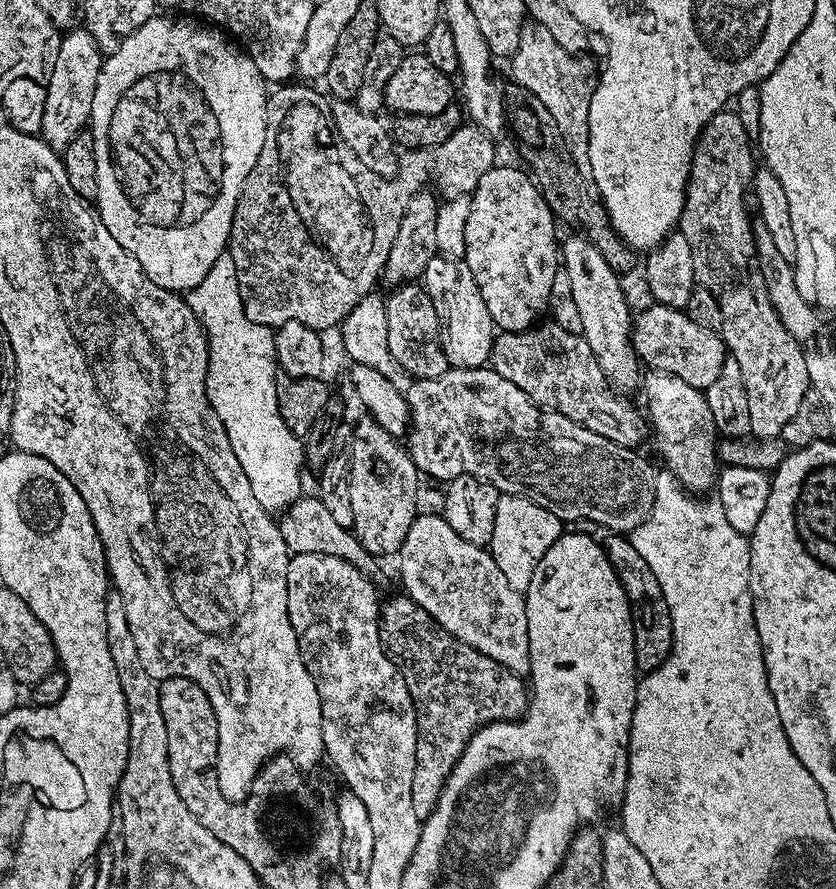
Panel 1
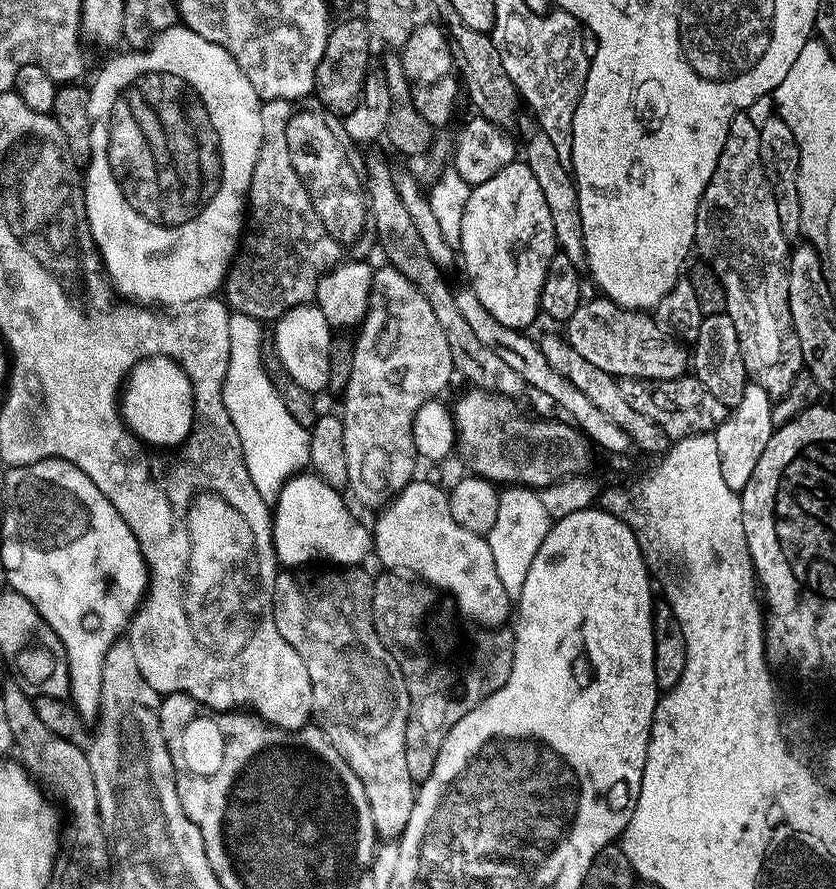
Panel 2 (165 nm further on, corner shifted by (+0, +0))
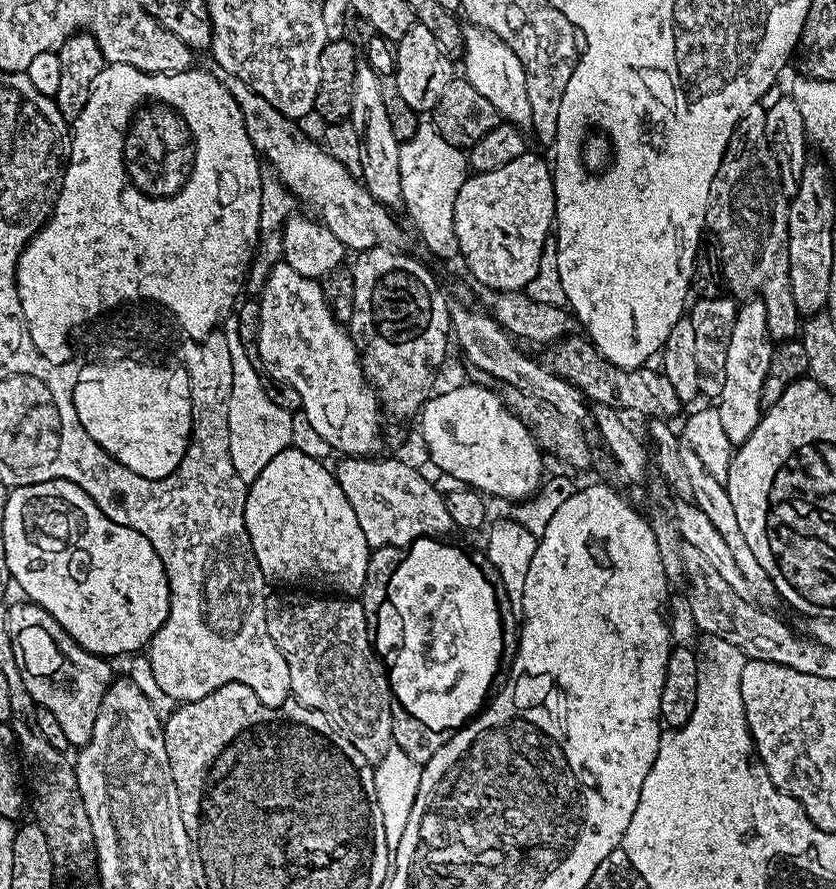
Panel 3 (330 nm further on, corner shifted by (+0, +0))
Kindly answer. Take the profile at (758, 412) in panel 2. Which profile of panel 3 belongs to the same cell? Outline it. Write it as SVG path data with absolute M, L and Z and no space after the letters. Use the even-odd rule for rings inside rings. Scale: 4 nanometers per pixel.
M748 298L736 309L734 334L730 334L730 350L726 350L726 386L718 397L718 407L726 438L734 446L746 442L754 434L762 415L762 382L766 382L766 370L770 370L770 358L774 341L768 334L766 306L759 298Z

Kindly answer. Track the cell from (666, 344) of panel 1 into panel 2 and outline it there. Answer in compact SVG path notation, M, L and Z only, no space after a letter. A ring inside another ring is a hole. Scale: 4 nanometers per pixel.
M585 299L563 325L563 339L586 362L617 378L677 379L689 371L689 349L665 332L647 311L619 308L613 300L599 299Z

